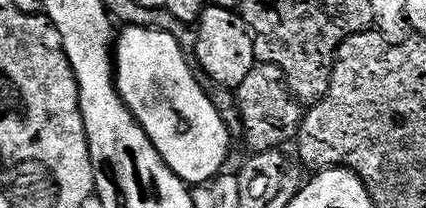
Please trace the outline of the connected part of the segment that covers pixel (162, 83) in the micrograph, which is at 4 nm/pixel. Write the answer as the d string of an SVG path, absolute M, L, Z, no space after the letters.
M127 26L127 27L126 27L126 28L125 28L125 30L123 30L123 31L126 31L126 32L124 32L124 33L123 33L123 35L122 35L122 32L121 32L121 34L119 34L119 35L118 35L118 36L117 36L117 39L116 39L116 50L115 50L115 51L114 51L114 52L113 52L113 56L114 56L114 69L115 69L115 72L116 72L116 86L117 86L117 88L118 88L118 92L119 92L119 93L120 93L120 97L121 97L121 98L122 98L122 100L124 100L124 102L125 102L125 103L126 103L126 107L127 107L127 108L128 108L128 110L130 110L130 112L131 112L131 113L132 113L132 114L133 114L133 115L135 115L135 116L136 116L136 117L137 117L137 118L138 118L138 124L140 124L140 125L141 125L141 126L142 126L142 128L143 128L143 129L144 129L144 133L148 133L148 137L149 137L149 138L150 138L150 140L151 140L151 141L152 141L152 145L156 145L156 149L157 149L157 150L158 150L158 152L159 152L159 153L160 153L160 157L161 157L161 158L162 158L162 159L163 159L163 161L164 161L164 162L166 162L166 163L167 163L167 165L169 165L169 166L170 166L170 167L171 167L171 169L173 169L173 171L174 171L174 172L175 172L175 173L176 173L176 177L180 177L180 178L181 178L181 179L182 179L182 182L183 182L183 183L185 183L185 184L187 184L187 185L206 185L206 184L209 184L209 183L210 183L210 182L211 182L211 180L213 180L213 179L214 179L214 178L215 178L215 176L217 176L217 175L218 175L218 174L219 174L219 172L221 172L221 171L222 171L222 170L223 170L223 168L225 168L225 167L222 167L222 166L224 166L224 165L225 165L225 163L226 163L226 158L228 158L228 157L229 157L229 155L230 155L230 144L232 144L232 138L231 138L231 135L230 135L230 131L229 131L229 129L228 129L228 127L227 127L227 123L225 123L225 122L224 122L224 121L222 121L222 120L221 120L221 119L220 119L220 115L219 115L219 113L218 113L218 112L217 112L217 111L216 111L216 107L215 107L215 106L214 106L214 104L213 104L213 101L212 101L212 98L211 98L211 96L210 96L210 95L209 95L209 94L207 94L207 95L206 95L206 91L205 91L205 89L204 89L204 88L202 88L202 87L201 87L201 85L200 85L200 84L198 84L198 79L199 79L199 76L198 76L198 75L197 75L197 74L196 74L196 71L195 71L195 68L194 68L194 67L193 67L193 66L192 66L192 63L191 63L191 67L192 67L192 68L190 68L190 63L189 63L189 61L188 61L188 60L186 60L186 59L189 59L189 58L188 58L188 55L187 55L187 52L185 52L185 51L183 51L183 49L182 49L182 46L180 46L180 44L179 44L179 43L178 43L178 42L177 42L177 41L176 41L176 37L172 37L172 36L171 36L171 35L169 35L169 34L168 34L168 33L164 33L164 32L163 32L163 31L156 31L156 30L154 30L154 28L152 28L152 27L131 27L131 26Z

